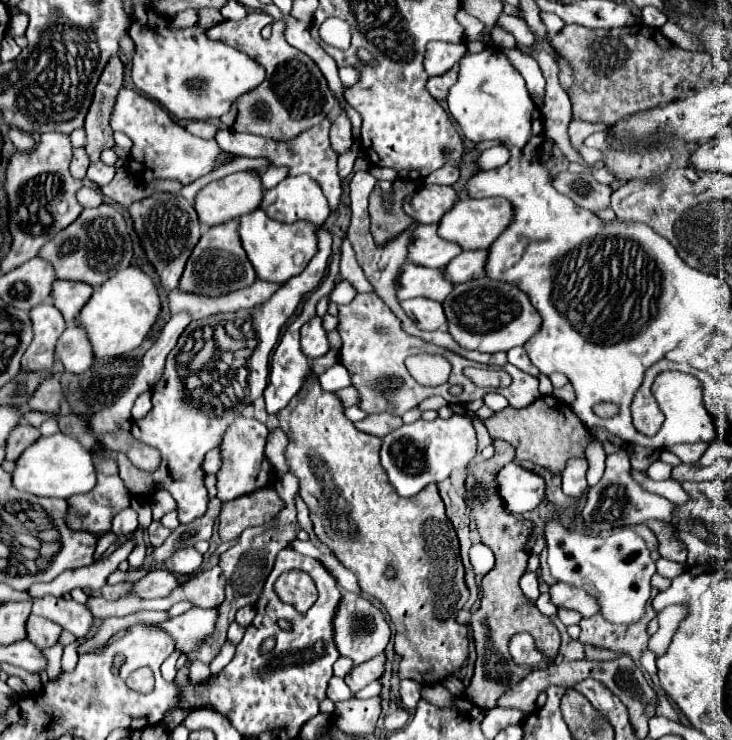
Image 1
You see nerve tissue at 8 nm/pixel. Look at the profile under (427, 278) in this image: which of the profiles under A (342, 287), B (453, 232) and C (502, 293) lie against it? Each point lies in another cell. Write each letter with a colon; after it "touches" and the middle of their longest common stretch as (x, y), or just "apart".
A: apart
B: apart
C: touches (448, 294)

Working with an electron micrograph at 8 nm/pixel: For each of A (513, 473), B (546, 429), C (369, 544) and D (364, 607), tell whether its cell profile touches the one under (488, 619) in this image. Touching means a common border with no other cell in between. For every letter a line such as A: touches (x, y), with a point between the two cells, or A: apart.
A: touches (498, 494)
B: touches (508, 443)
C: touches (461, 622)
D: apart

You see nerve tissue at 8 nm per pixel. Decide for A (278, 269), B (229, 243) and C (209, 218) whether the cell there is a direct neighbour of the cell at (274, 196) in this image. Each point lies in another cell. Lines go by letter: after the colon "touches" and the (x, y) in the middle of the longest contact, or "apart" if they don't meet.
A: touches (284, 222)
B: apart
C: touches (261, 199)

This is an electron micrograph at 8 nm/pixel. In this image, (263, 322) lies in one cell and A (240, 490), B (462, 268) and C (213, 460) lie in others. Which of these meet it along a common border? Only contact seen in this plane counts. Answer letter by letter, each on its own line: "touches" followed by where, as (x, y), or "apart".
A: touches (226, 428)
B: apart
C: touches (204, 456)

